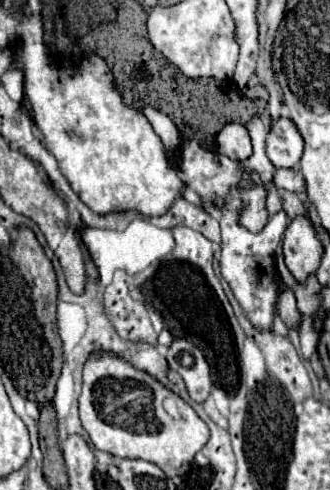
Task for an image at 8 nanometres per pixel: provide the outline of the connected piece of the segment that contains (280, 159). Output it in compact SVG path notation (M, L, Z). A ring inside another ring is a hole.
M279 117L267 131L267 157L275 167L295 167L303 153L303 139L289 117Z

